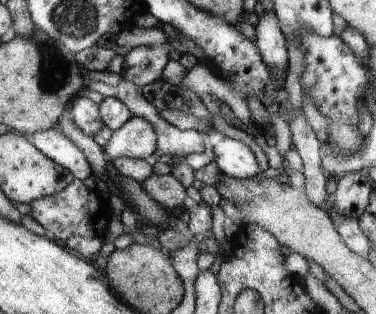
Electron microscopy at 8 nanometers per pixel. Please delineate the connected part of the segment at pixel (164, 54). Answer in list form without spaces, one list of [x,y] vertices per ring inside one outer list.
[[[169,42],[152,46],[142,45],[131,50],[124,57],[121,76],[141,88],[161,81],[162,71],[170,61],[167,43]]]

